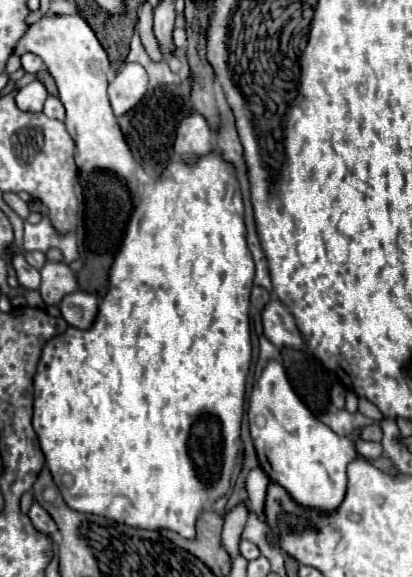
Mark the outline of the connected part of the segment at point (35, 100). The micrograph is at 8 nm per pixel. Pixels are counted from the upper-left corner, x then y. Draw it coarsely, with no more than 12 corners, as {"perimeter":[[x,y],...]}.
{"perimeter":[[34,80],[16,92],[16,106],[40,112],[48,92]]}

